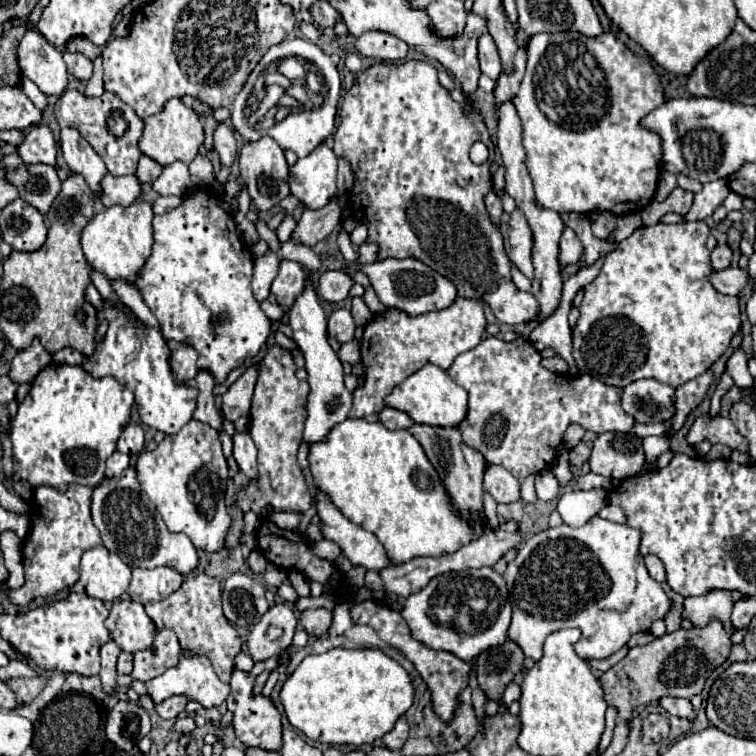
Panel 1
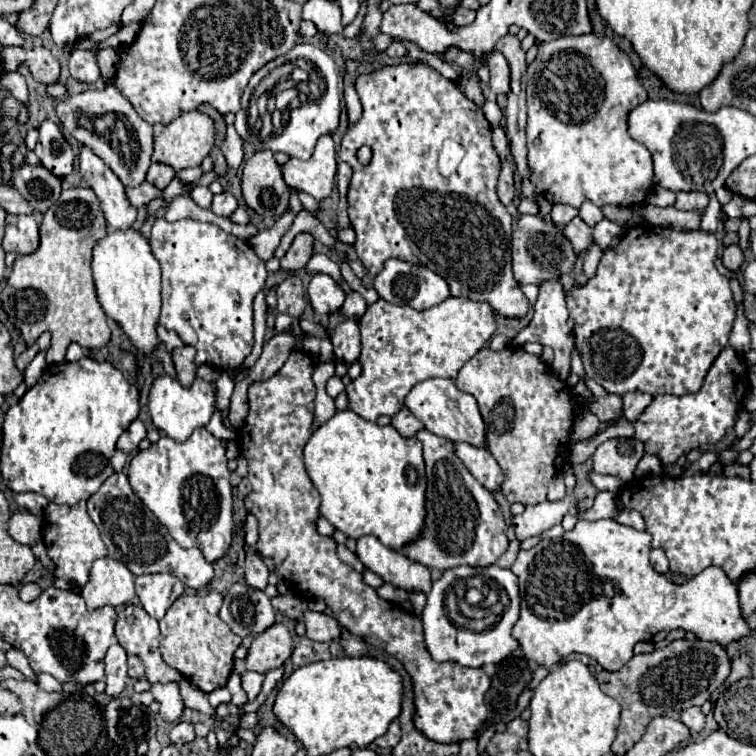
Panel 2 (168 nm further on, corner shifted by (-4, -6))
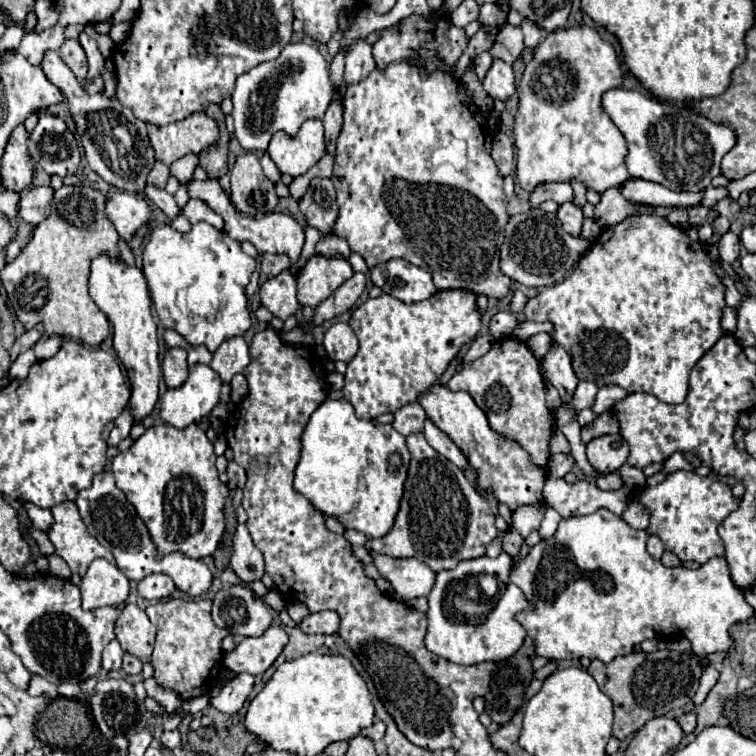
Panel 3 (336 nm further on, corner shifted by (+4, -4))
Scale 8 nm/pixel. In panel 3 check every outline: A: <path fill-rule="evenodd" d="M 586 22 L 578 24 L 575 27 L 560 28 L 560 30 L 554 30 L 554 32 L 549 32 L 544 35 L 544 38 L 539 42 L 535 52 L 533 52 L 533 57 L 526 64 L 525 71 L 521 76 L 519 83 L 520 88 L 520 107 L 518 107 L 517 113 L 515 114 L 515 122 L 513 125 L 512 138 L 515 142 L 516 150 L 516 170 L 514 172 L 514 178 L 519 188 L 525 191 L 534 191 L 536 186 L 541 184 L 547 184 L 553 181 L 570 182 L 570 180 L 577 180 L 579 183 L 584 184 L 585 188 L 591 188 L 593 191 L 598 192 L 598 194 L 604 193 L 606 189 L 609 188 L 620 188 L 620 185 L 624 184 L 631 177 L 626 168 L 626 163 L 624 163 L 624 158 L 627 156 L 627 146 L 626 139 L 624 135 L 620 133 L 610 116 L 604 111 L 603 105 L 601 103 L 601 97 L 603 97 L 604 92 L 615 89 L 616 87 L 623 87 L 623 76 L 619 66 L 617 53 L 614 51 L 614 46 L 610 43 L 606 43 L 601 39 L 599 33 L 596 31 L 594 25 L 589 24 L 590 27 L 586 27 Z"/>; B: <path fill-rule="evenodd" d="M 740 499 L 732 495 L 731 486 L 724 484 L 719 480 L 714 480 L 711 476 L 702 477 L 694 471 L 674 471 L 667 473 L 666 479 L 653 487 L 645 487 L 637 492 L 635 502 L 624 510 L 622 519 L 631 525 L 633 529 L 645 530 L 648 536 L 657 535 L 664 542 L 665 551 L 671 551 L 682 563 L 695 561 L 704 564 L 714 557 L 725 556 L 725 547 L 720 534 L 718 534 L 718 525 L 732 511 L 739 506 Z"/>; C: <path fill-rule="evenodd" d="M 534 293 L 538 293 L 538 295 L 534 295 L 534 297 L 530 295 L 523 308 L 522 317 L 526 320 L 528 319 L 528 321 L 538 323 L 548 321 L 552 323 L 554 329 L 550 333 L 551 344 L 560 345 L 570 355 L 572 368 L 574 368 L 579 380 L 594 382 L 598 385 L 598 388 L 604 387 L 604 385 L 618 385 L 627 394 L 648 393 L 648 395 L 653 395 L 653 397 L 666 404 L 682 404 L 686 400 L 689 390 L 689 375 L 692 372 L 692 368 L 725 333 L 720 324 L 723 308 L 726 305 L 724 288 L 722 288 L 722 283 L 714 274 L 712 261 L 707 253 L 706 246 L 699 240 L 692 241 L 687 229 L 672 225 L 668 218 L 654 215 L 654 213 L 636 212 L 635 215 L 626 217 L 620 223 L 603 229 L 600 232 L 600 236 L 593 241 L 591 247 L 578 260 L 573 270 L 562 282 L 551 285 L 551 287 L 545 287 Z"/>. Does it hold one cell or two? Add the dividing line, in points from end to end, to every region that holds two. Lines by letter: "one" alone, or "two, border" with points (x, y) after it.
A: one
B: two, border (635, 502), (641, 503), (649, 512), (648, 525), (645, 530)
C: one

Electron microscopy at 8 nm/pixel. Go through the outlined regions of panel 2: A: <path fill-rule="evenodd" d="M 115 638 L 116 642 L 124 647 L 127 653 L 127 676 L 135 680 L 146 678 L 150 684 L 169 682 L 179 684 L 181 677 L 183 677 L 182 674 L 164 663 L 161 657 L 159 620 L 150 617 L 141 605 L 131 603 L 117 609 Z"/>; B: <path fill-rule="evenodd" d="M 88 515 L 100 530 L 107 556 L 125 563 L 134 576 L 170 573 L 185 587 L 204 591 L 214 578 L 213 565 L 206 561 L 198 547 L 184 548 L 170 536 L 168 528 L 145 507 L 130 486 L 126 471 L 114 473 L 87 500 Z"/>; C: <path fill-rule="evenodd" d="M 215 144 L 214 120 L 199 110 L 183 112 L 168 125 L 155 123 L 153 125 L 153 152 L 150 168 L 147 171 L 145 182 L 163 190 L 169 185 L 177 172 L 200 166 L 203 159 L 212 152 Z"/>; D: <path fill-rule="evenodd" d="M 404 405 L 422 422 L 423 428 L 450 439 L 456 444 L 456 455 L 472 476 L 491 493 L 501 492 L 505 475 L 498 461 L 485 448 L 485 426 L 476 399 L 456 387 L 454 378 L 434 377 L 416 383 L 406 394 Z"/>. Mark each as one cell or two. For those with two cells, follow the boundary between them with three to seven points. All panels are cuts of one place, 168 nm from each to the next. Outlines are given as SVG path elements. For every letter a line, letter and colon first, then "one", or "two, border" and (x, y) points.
A: two, border (127, 654), (134, 654), (141, 661), (145, 677)
B: one
C: two, border (153, 162), (169, 164), (177, 171)
D: two, border (454, 443), (463, 441), (476, 446), (483, 446)

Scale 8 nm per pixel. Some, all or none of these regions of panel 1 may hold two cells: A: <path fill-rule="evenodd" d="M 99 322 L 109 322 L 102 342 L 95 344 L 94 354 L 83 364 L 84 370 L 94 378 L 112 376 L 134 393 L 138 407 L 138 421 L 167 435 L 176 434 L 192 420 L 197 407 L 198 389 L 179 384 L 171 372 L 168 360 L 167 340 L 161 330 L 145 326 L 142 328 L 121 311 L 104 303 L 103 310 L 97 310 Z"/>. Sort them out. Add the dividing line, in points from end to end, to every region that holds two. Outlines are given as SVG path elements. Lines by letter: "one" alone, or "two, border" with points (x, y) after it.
A: one

